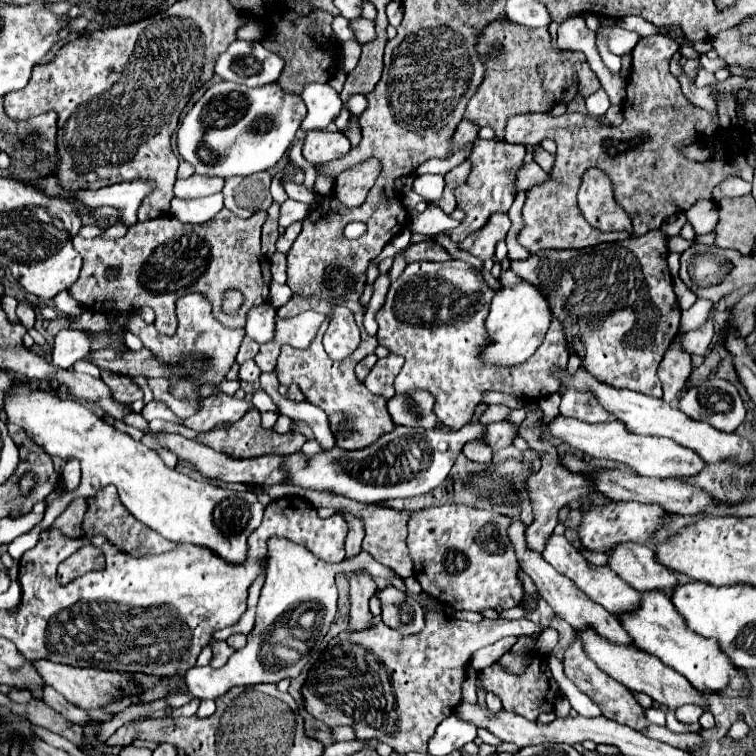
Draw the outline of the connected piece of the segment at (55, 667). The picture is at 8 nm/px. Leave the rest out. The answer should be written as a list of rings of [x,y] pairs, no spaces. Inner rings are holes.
[[[38,659],[32,661],[32,667],[36,673],[42,677],[42,681],[50,687],[54,687],[58,693],[62,693],[72,705],[80,709],[100,709],[108,705],[110,701],[116,701],[118,687],[124,687],[130,691],[130,695],[136,695],[138,689],[134,687],[134,681],[128,675],[120,675],[116,671],[98,671],[98,669],[88,669],[88,667],[72,667],[72,665],[62,665],[54,663],[48,659]]]

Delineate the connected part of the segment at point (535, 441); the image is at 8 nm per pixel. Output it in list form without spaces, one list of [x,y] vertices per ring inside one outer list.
[[[538,407],[530,409],[526,413],[526,419],[522,421],[520,425],[520,435],[528,441],[530,449],[534,451],[540,451],[540,461],[542,461],[542,467],[538,473],[530,475],[528,481],[526,481],[526,487],[530,491],[530,499],[534,501],[534,523],[526,529],[526,537],[528,537],[528,545],[532,545],[532,549],[536,549],[538,553],[544,549],[544,541],[548,537],[548,533],[552,533],[554,525],[558,523],[558,509],[564,507],[566,503],[570,501],[576,501],[578,497],[584,497],[588,495],[590,491],[594,491],[594,485],[592,485],[592,477],[588,473],[572,473],[572,471],[566,471],[558,457],[556,457],[556,447],[548,441],[540,441],[540,433],[538,433],[538,423],[540,423],[540,417],[542,417],[542,411]]]

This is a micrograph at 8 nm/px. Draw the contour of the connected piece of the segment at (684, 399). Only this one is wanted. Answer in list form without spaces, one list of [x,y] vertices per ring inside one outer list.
[[[708,379],[694,385],[678,399],[678,409],[684,415],[696,421],[706,421],[724,433],[736,431],[746,415],[738,389],[726,379]]]

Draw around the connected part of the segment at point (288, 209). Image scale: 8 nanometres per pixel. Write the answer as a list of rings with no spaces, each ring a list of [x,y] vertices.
[[[286,199],[282,205],[280,205],[280,225],[282,227],[288,227],[296,221],[302,221],[302,217],[308,213],[308,205],[300,203],[300,201],[294,201],[294,199]]]

